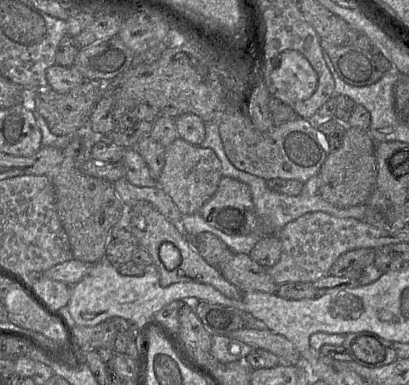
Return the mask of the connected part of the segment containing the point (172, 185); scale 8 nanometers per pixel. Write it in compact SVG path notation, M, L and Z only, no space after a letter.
M178 137L165 148L165 164L157 181L182 215L193 215L215 194L222 177L221 162L212 149L192 145Z

